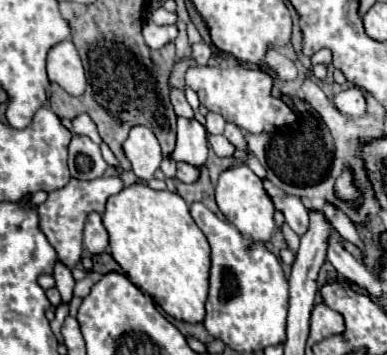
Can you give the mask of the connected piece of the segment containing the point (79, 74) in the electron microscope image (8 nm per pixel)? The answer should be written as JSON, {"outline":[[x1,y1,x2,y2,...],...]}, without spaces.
{"outline":[[63,40,49,50,47,74,51,82,59,84,63,90,71,92,73,96,83,94,87,88,85,69,71,40]]}

